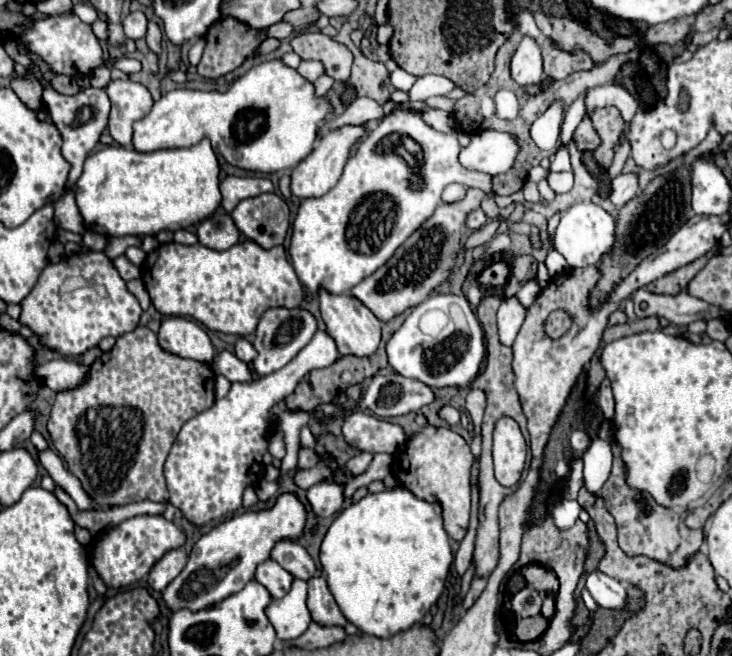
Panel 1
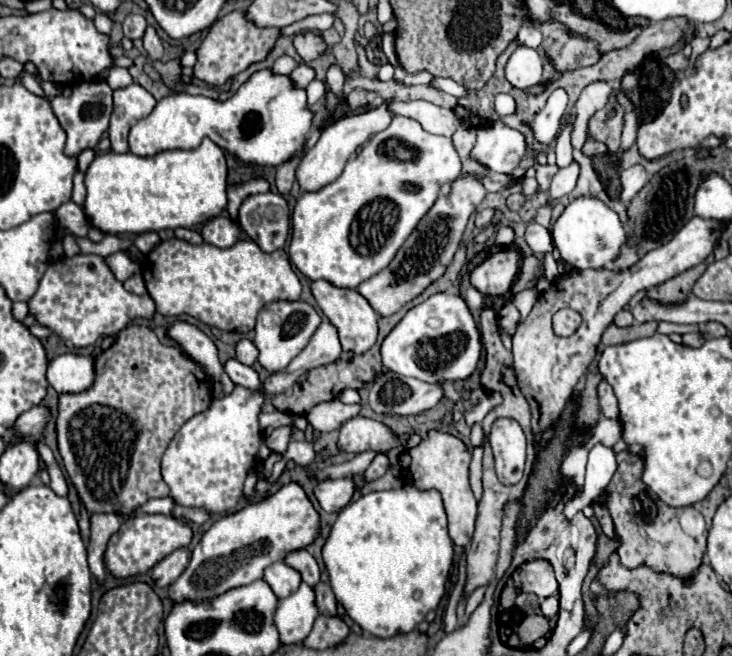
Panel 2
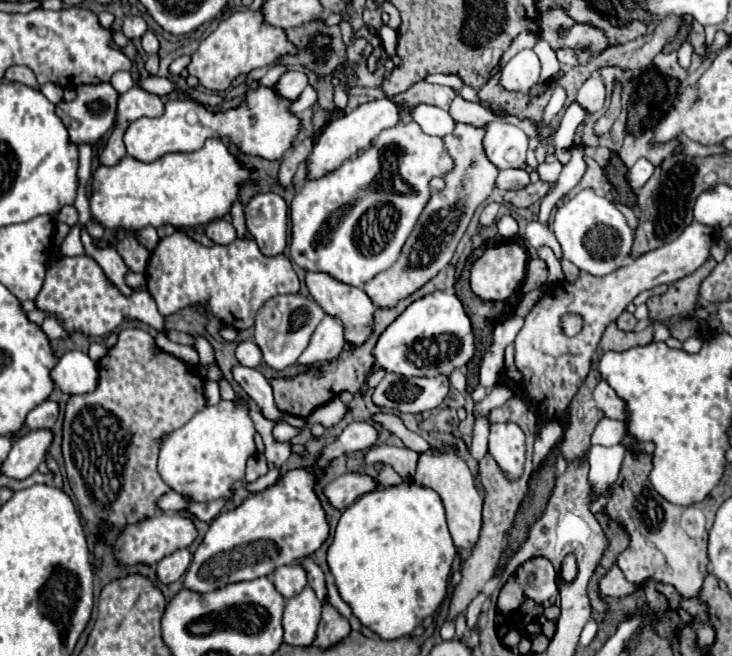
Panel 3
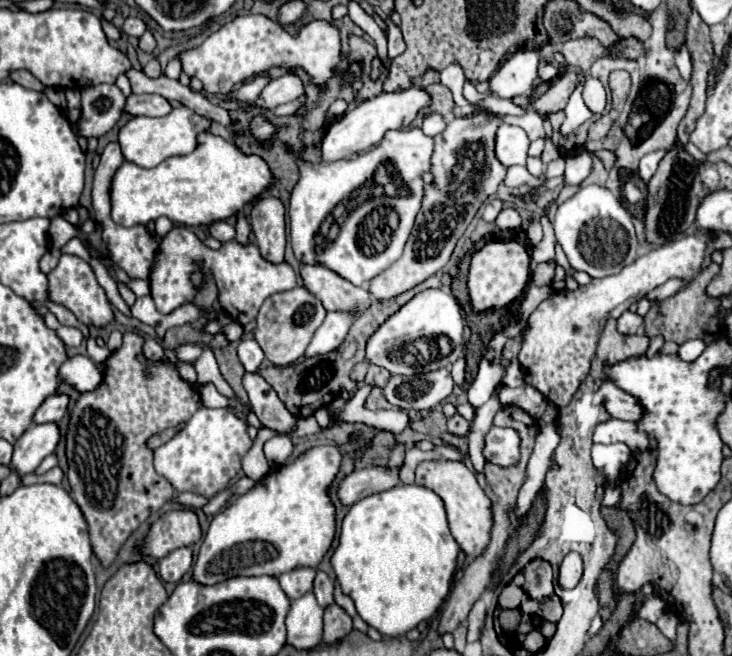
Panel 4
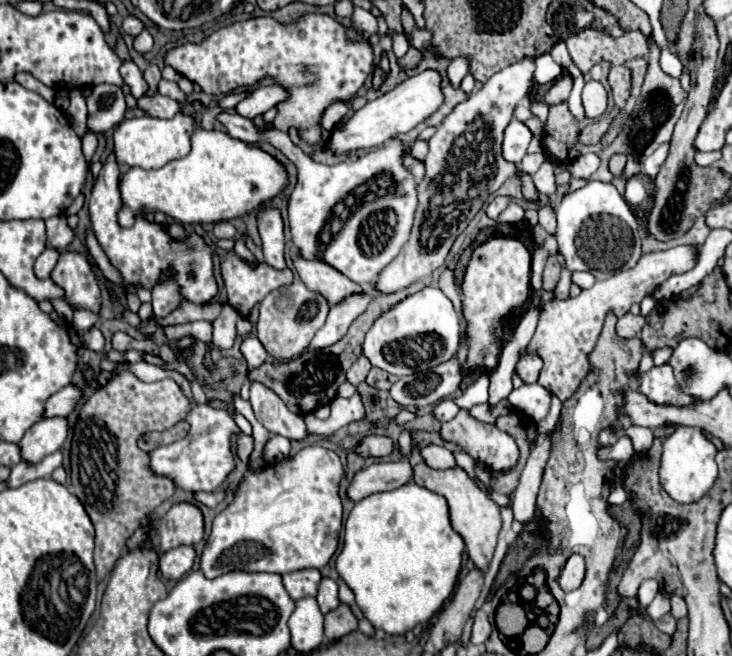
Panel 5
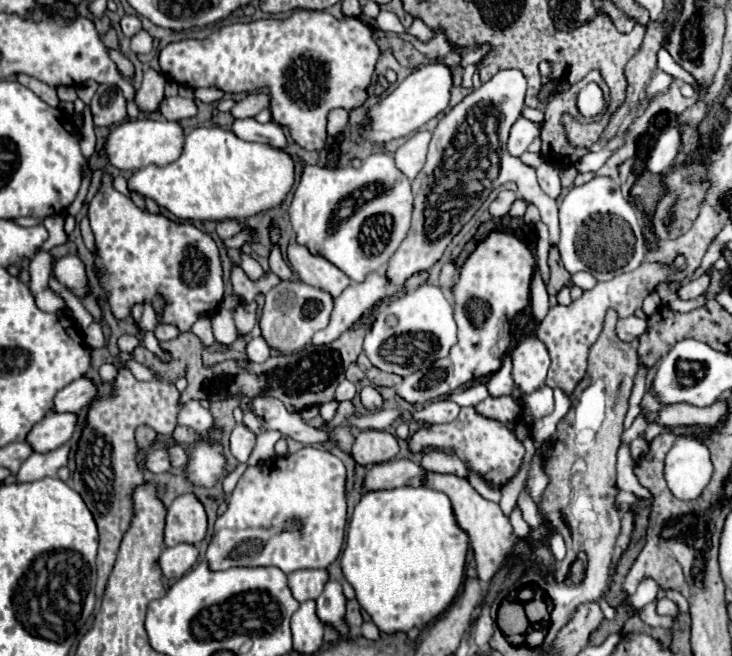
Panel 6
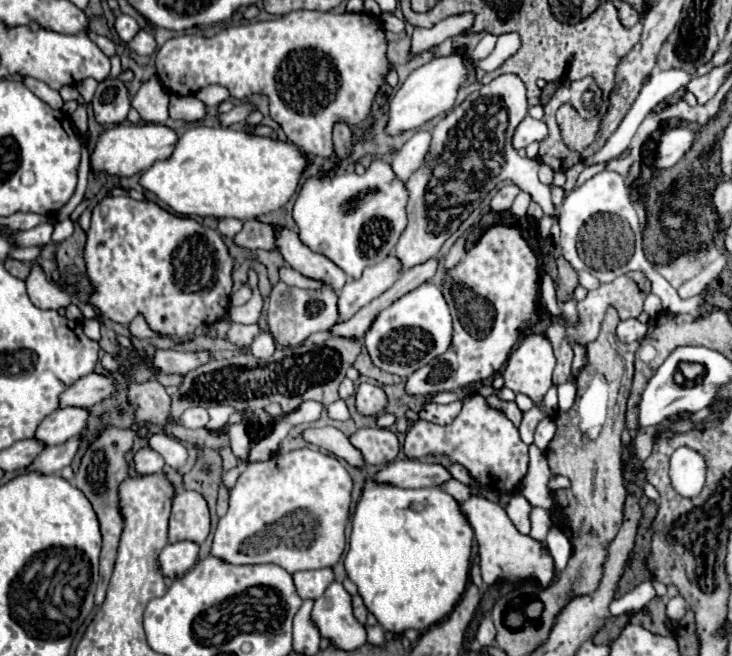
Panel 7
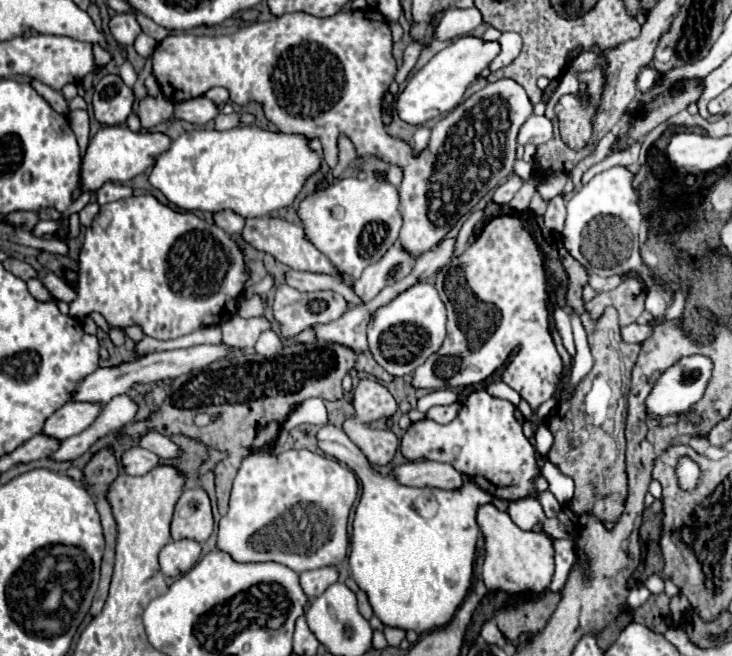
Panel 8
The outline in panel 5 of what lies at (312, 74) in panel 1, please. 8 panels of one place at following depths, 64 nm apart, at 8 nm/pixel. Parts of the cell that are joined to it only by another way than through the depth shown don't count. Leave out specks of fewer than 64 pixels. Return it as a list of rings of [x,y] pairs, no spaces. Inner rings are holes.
[[[282,84],[260,86],[236,106],[236,112],[244,118],[254,118],[256,114],[264,114],[266,110],[282,104],[284,100],[288,100],[288,90]]]

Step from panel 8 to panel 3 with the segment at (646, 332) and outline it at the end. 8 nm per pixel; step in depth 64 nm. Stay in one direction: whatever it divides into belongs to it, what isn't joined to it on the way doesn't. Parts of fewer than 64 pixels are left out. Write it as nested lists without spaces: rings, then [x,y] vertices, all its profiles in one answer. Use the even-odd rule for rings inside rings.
[[[624,310],[624,312],[618,316],[616,324],[618,324],[618,328],[620,328],[620,330],[634,330],[634,328],[636,328],[636,324],[638,324],[638,320],[634,318],[634,314],[630,314],[628,310]]]

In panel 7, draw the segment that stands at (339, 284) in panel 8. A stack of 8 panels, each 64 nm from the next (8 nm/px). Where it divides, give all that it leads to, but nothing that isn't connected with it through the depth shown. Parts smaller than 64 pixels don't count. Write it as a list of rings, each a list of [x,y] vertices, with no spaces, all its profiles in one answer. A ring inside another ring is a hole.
[[[290,266],[278,268],[278,274],[280,274],[280,280],[286,282],[288,286],[296,286],[296,288],[322,288],[324,286],[322,282],[316,282],[316,280],[310,280],[310,278],[302,276],[300,272],[296,272]]]

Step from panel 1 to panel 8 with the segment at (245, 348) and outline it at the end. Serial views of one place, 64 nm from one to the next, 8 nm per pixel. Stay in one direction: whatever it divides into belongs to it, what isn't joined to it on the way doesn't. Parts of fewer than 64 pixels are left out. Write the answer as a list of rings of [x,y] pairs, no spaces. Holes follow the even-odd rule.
[[[274,330],[262,332],[254,346],[254,350],[262,356],[274,356],[276,352],[280,352],[280,348],[284,348],[284,344],[282,344],[282,338]]]

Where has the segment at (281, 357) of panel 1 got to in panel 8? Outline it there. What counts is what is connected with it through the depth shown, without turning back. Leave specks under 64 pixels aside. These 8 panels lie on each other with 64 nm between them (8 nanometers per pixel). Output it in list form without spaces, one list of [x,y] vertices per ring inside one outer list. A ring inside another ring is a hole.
[[[280,284],[276,288],[276,296],[274,296],[274,320],[278,324],[280,330],[280,338],[284,340],[292,340],[296,334],[314,328],[316,324],[328,324],[332,320],[338,320],[348,308],[348,302],[332,290],[320,290],[320,292],[298,292],[296,288],[290,288],[288,284]]]

